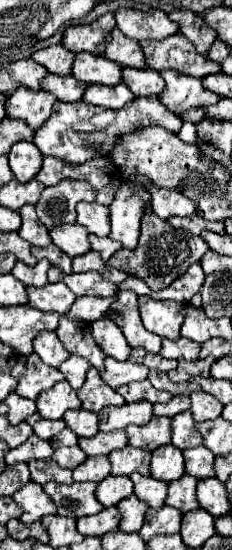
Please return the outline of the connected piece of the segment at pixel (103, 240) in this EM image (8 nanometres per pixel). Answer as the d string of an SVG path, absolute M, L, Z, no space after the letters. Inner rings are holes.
M89 235L89 243L91 243L91 249L97 251L101 255L103 261L107 261L115 251L121 249L121 243L109 239L109 237L97 237L97 235Z

